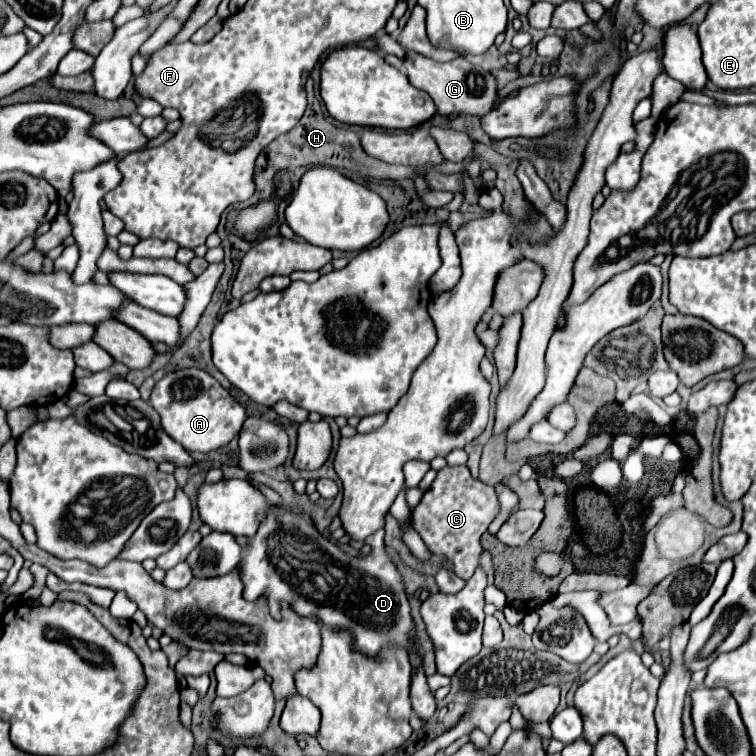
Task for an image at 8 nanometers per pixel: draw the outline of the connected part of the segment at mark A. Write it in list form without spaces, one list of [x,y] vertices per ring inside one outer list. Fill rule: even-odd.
[[[186,368],[166,374],[152,390],[152,408],[160,414],[160,424],[172,440],[182,444],[188,452],[210,452],[226,446],[242,428],[246,410],[224,390],[208,372]]]

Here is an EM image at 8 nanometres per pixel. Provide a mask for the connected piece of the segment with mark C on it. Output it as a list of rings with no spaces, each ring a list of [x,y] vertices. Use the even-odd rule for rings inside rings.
[[[444,466],[432,486],[424,492],[420,504],[412,512],[414,530],[436,556],[452,562],[452,572],[468,580],[480,564],[482,534],[500,512],[500,502],[494,490],[472,490],[472,478],[464,478],[464,466]]]

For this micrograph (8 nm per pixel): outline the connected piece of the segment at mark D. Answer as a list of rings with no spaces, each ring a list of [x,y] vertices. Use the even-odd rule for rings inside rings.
[[[268,508],[266,520],[260,524],[260,532],[250,540],[248,554],[242,558],[242,582],[244,582],[244,598],[256,600],[260,596],[268,596],[270,614],[280,618],[280,602],[286,600],[300,616],[316,616],[326,626],[348,628],[356,636],[356,650],[374,656],[384,644],[398,644],[408,650],[412,632],[410,604],[402,584],[402,578],[396,566],[390,562],[384,550],[384,530],[374,532],[366,538],[372,546],[372,554],[366,558],[352,558],[344,554],[334,542],[326,540],[316,532],[312,522],[306,516],[294,514],[290,508]]]

